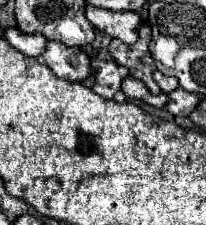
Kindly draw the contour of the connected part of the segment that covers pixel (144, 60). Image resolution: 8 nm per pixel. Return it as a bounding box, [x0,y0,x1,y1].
[109,24,159,94]

